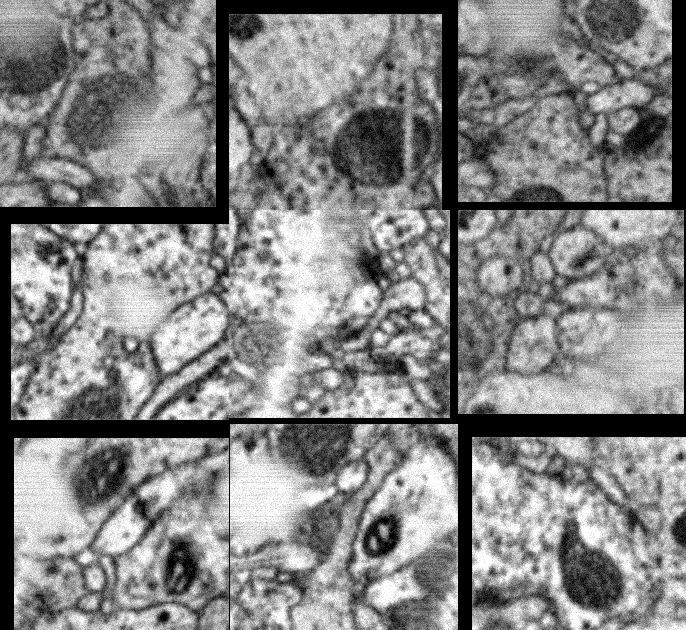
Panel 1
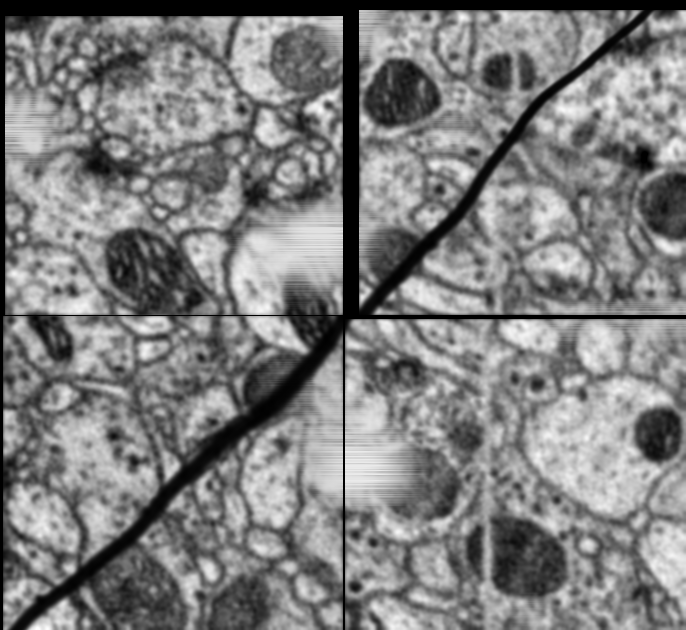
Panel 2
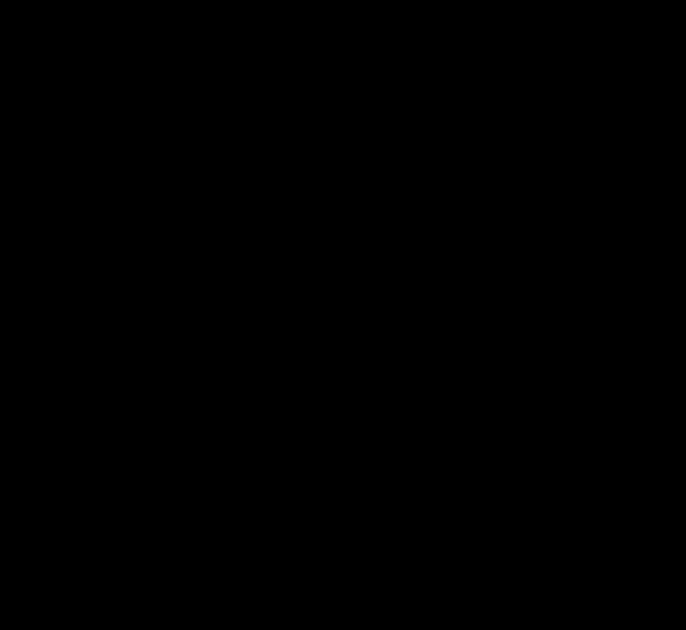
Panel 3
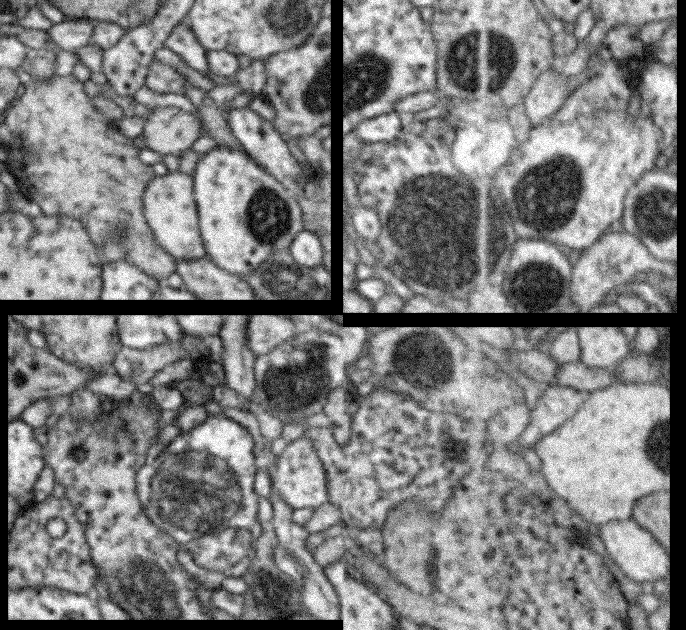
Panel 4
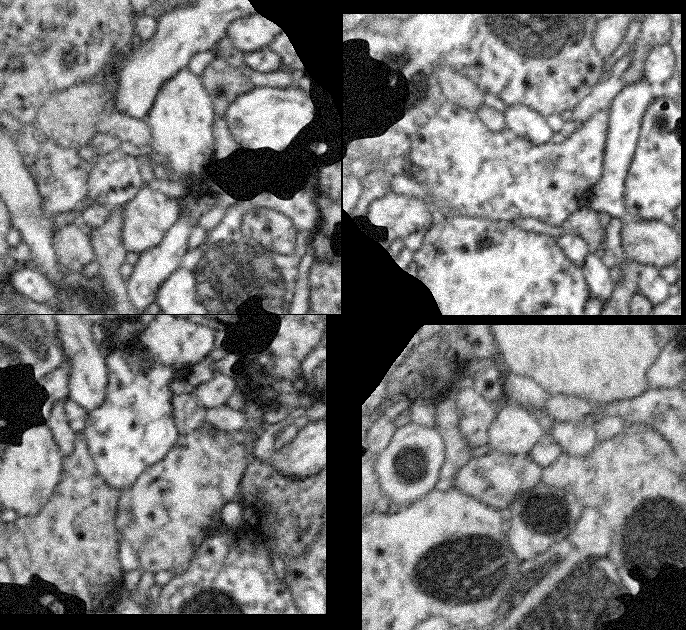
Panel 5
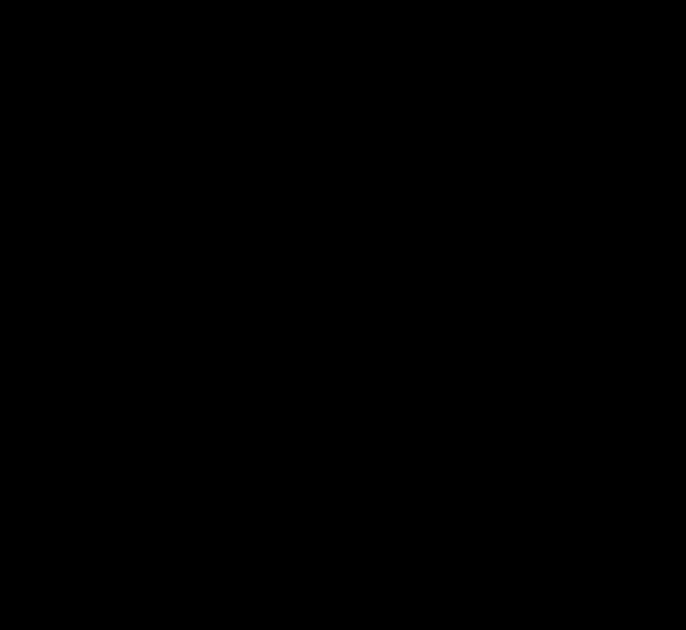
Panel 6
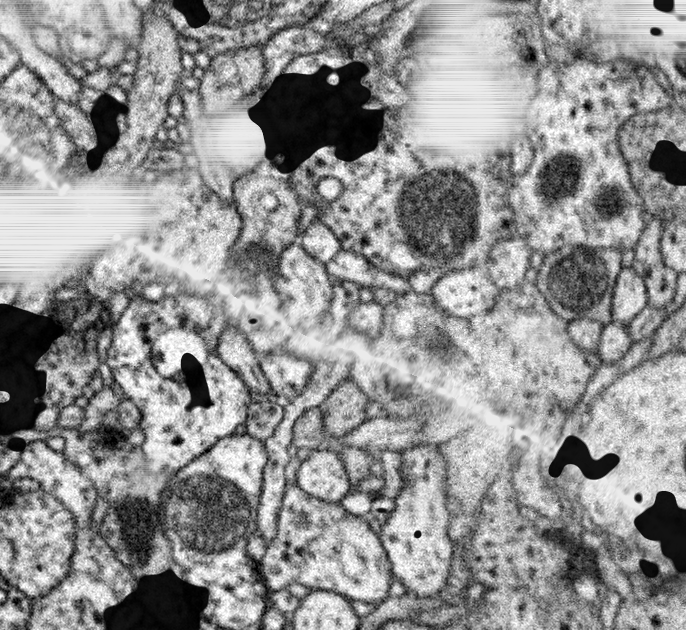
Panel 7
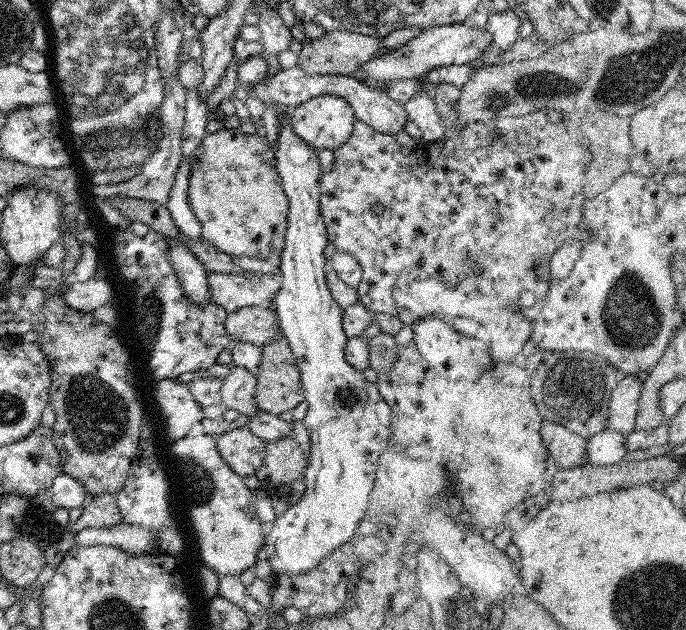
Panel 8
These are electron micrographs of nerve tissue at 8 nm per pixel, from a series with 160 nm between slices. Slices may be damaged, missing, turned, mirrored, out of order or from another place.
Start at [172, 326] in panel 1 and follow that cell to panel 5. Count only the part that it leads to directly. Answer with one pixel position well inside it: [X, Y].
[309, 453]

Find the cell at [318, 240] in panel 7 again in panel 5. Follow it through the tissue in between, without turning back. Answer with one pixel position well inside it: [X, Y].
[628, 113]

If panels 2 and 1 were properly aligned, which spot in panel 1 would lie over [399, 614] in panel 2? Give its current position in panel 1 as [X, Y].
[40, 186]

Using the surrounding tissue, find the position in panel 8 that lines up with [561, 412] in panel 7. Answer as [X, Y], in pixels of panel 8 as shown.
[506, 498]

